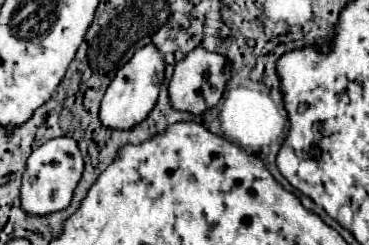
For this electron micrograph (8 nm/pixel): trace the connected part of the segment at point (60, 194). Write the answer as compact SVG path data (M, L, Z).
M58 137L40 145L28 157L26 171L22 175L22 189L20 189L22 209L28 215L36 215L36 217L46 217L60 209L66 209L82 177L82 169L84 169L84 157L74 139Z

